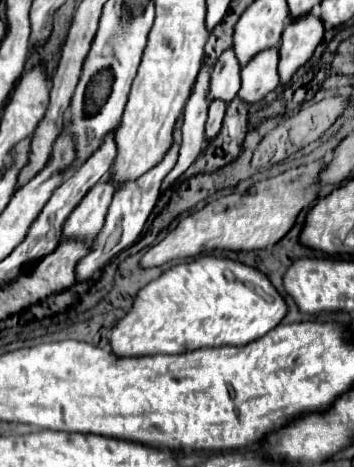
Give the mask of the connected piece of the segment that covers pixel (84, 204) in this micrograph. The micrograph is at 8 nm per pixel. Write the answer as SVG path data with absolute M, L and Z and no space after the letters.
M109 181L97 183L73 209L63 225L63 239L65 241L93 241L97 237L107 207L115 195L115 187Z

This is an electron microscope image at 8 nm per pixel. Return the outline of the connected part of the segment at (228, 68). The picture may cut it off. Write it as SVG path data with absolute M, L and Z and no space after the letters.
M227 49L211 69L207 101L219 99L223 103L231 103L239 91L239 85L241 85L239 65L233 55L233 49Z

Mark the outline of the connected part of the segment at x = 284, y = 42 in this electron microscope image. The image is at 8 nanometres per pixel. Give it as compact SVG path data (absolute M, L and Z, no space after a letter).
M313 13L309 17L301 17L301 21L293 21L293 25L283 29L277 67L281 85L287 85L297 69L311 59L317 45L323 41L323 33L323 25Z

